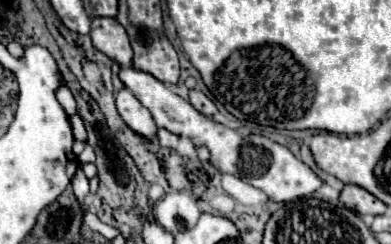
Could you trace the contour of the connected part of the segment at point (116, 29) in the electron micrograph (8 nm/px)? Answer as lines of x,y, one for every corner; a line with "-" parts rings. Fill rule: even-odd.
94,18
90,38
98,52
116,60
120,66
132,66
130,40
116,18

